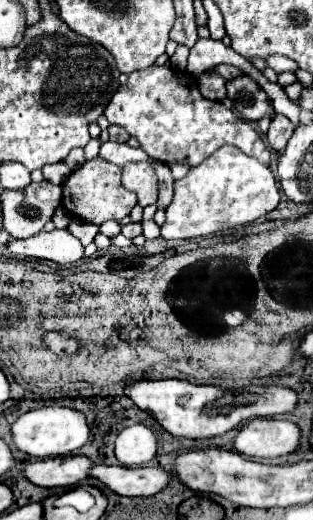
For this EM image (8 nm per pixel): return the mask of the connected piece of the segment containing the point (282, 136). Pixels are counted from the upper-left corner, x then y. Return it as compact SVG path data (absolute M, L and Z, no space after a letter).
M276 115L266 133L266 141L274 151L282 151L286 147L288 139L292 137L292 133L294 133L294 125L284 115Z

